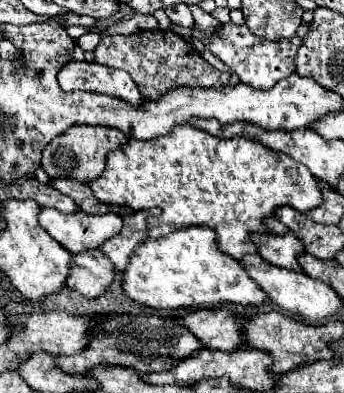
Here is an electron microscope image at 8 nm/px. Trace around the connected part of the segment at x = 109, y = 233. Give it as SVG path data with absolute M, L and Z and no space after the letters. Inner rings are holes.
M42 207L38 215L40 225L70 253L84 249L98 249L100 241L114 237L120 231L120 215L90 215L84 211L62 213L58 209Z

